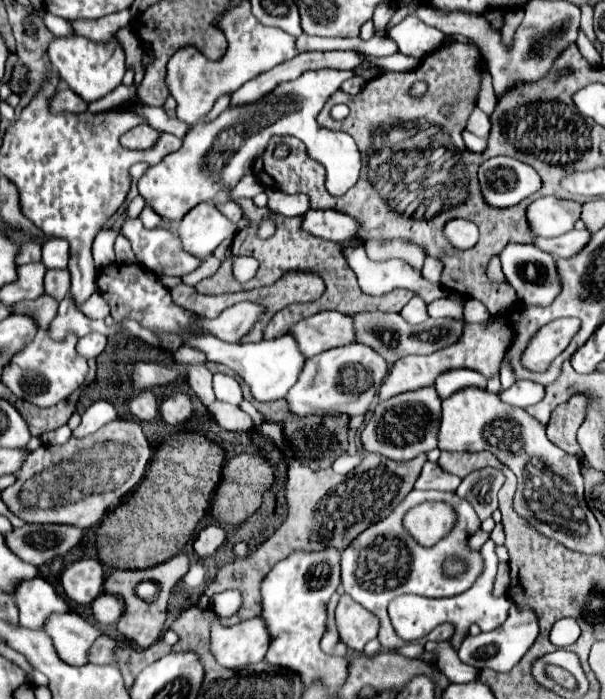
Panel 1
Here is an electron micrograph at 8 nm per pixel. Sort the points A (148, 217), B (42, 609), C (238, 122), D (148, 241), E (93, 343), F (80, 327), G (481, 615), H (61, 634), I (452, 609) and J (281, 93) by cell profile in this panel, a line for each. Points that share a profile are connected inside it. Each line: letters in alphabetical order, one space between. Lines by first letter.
A
B
C J
D
E
F
G I
H

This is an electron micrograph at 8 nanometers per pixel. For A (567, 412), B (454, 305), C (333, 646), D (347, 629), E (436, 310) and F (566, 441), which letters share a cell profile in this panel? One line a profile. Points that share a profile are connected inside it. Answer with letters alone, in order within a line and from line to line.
A F
B E
C
D

